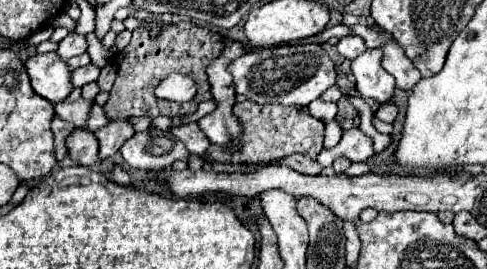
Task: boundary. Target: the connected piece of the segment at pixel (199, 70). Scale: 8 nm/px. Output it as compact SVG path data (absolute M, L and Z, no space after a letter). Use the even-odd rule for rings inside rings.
M153 20L144 21L143 25L147 25L146 29L139 27L132 32L132 40L130 44L116 54L114 62L118 66L118 76L116 82L110 90L110 98L106 102L104 114L110 120L116 118L132 118L132 116L188 116L192 112L196 112L198 104L202 100L210 100L210 84L206 80L206 66L222 52L222 38L218 32L212 32L210 28L200 28L192 22L178 22L178 24L165 24ZM157 23L163 26L155 39L150 37L148 26ZM172 72L182 72L188 74L196 86L198 86L198 94L194 96L194 100L178 104L178 102L168 102L168 100L160 100L154 96L154 88L160 80L164 80L168 74Z

